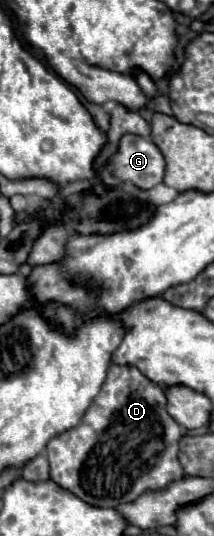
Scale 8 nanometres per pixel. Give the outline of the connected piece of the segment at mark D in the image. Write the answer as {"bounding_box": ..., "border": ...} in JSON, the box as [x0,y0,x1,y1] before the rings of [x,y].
{"bounding_box":[48,364,184,508],"border":[[[110,364],[106,380],[80,424],[48,442],[50,480],[100,508],[132,502],[146,488],[158,490],[184,476],[178,462],[180,436],[182,428],[166,412],[164,390],[134,366]]]}

